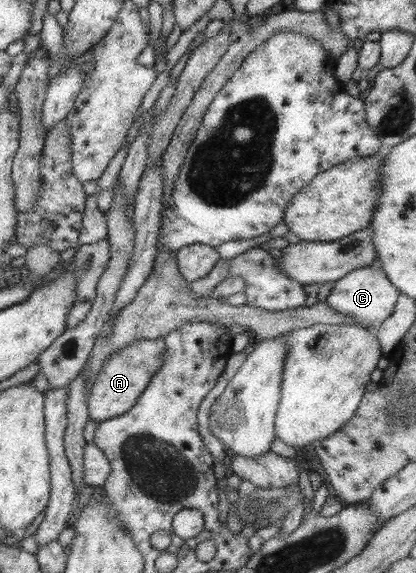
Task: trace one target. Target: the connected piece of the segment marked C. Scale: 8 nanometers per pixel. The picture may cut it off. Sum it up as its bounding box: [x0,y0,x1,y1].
[325,264,400,331]

